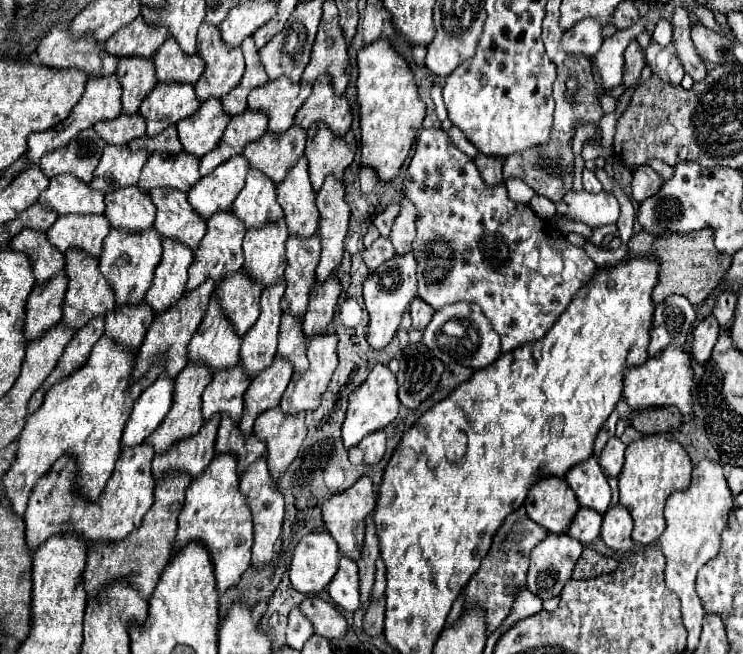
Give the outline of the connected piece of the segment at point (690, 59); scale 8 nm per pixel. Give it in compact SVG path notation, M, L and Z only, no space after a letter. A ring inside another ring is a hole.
M681 5L675 7L671 23L673 23L673 45L677 49L677 57L685 69L685 73L689 73L695 81L705 79L705 75L707 75L705 61L697 55L697 51L689 39L689 15Z

